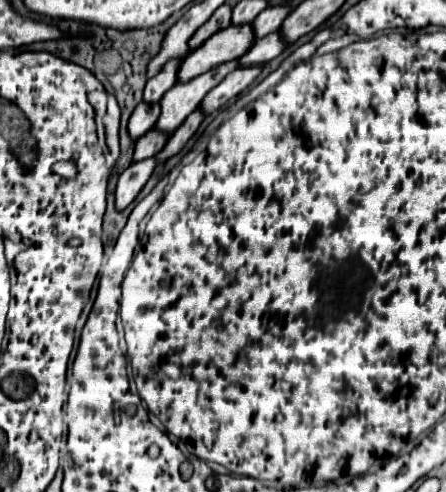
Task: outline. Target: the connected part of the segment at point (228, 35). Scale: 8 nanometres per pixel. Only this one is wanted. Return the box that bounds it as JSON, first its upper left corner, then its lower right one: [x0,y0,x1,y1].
[179,24,255,82]

